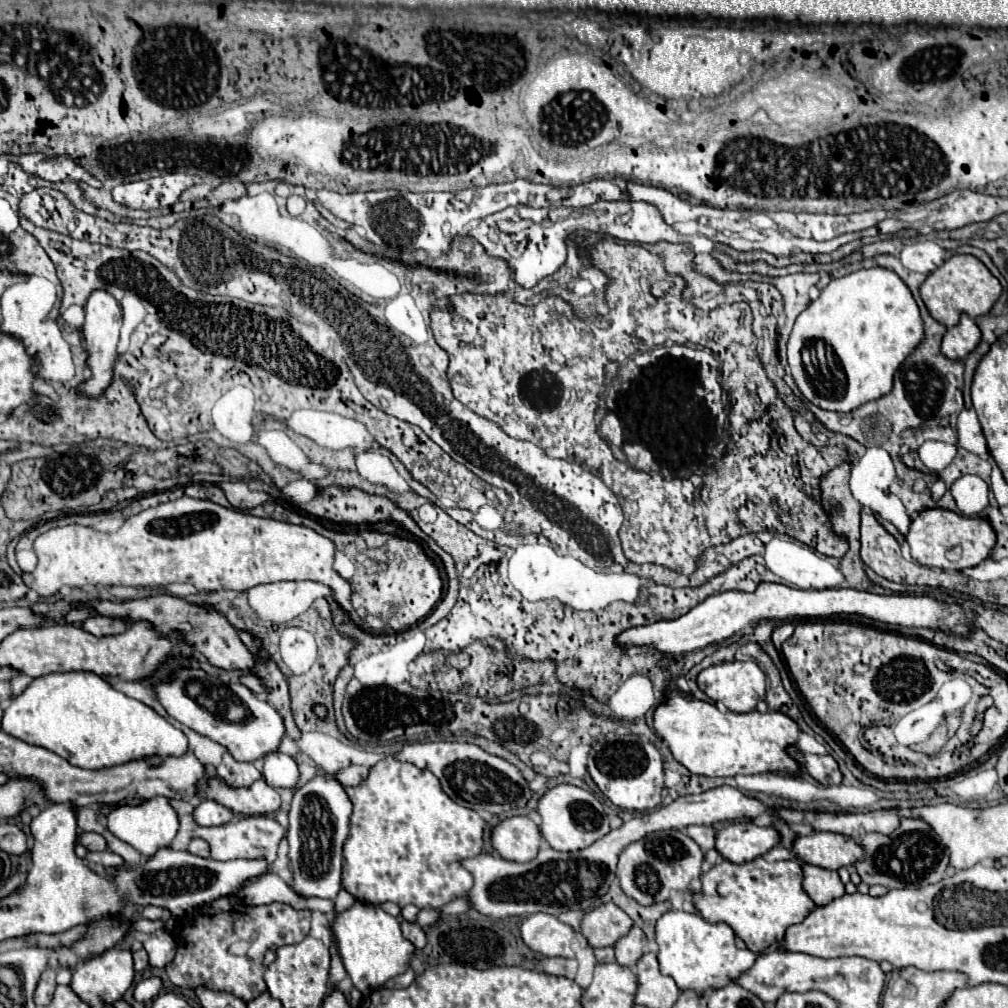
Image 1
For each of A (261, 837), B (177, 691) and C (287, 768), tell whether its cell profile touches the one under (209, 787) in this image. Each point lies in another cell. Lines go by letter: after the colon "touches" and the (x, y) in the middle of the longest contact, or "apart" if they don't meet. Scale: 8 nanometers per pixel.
A: touches (254, 815)
B: apart
C: touches (268, 784)

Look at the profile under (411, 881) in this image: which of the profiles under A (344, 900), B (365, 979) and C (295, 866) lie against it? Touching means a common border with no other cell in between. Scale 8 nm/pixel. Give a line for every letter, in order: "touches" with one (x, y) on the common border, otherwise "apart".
A: touches (349, 893)
B: touches (365, 902)
C: touches (348, 835)

